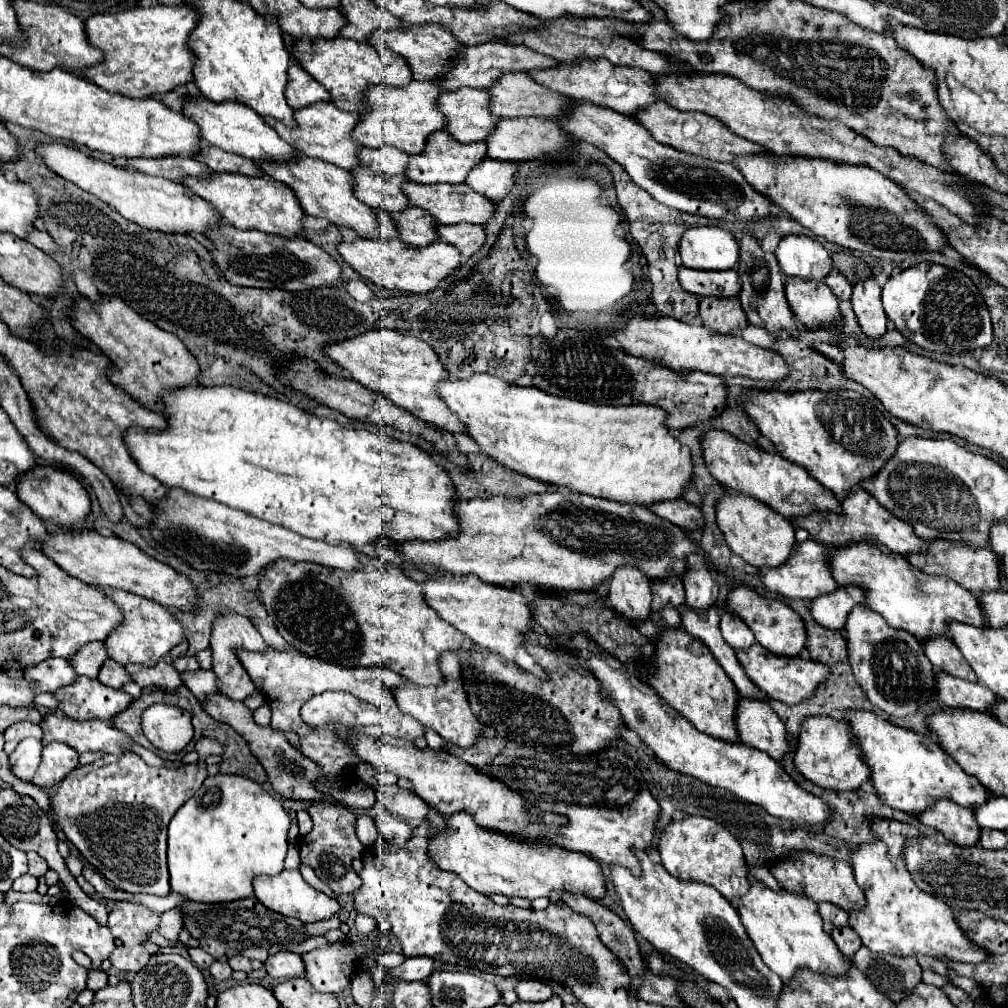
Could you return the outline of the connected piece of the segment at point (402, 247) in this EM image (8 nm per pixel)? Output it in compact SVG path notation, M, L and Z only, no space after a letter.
M356 238L354 242L340 242L338 252L362 278L372 280L374 284L388 288L388 290L404 290L404 292L430 292L438 286L438 280L450 276L460 266L460 256L450 248L450 244L432 242L428 246L408 246L400 240L370 240L370 238Z

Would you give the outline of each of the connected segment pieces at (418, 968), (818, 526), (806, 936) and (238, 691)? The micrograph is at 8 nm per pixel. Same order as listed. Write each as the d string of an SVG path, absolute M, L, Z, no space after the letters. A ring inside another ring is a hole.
M414 956L414 958L406 958L396 968L386 968L386 966L378 964L378 968L374 970L374 982L378 986L378 980L384 980L386 976L388 978L400 978L406 982L426 980L432 972L434 972L434 960L430 960L426 956Z
M854 486L840 500L840 508L842 508L842 512L812 512L808 516L794 516L794 518L790 518L790 522L798 528L808 530L812 540L826 544L826 546L844 546L846 542L852 542L852 540L856 540L856 542L874 540L900 554L926 552L926 548L930 546L930 542L918 540L918 536L914 536L914 530L908 524L902 524L902 520L898 520L894 514L886 512L886 508L882 508L878 504L878 500L874 500L874 496L870 496L860 486Z
M752 882L750 890L740 898L738 914L766 966L784 982L790 980L792 972L796 972L800 966L808 966L814 972L834 976L846 972L846 956L838 952L834 940L822 930L818 904L806 894L790 892L784 888L774 892L762 882Z
M220 610L220 614L214 618L214 624L212 624L210 648L212 648L212 654L214 654L212 670L216 674L218 692L228 696L230 700L244 700L246 696L250 696L256 690L256 686L250 680L248 672L238 662L236 648L246 648L246 650L252 650L252 652L266 652L268 650L268 644L264 642L264 638L256 630L256 626L242 614L236 614L236 612L230 612L230 610Z

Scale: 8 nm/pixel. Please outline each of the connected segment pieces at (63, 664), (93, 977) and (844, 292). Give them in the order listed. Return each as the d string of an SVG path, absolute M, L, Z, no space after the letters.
M48 658L42 664L24 668L24 678L30 684L36 684L34 690L40 692L56 692L58 688L72 684L76 680L74 668L70 668L64 658Z
M92 970L90 972L90 976L88 976L88 988L90 990L100 990L100 988L104 988L108 984L108 976L102 972L102 970Z
M836 268L830 270L830 274L826 276L824 282L830 286L830 290L836 294L838 300L850 300L850 296L852 296L852 286L850 286L850 282L848 282Z

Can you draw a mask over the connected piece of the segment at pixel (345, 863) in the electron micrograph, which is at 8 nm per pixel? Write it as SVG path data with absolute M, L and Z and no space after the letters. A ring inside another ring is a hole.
M312 802L308 808L314 828L308 836L302 836L300 840L300 858L304 864L308 864L322 882L326 882L336 894L352 894L362 886L360 876L352 870L352 860L356 856L362 856L362 844L354 832L356 826L356 816L344 806L344 804L334 804L334 802Z

